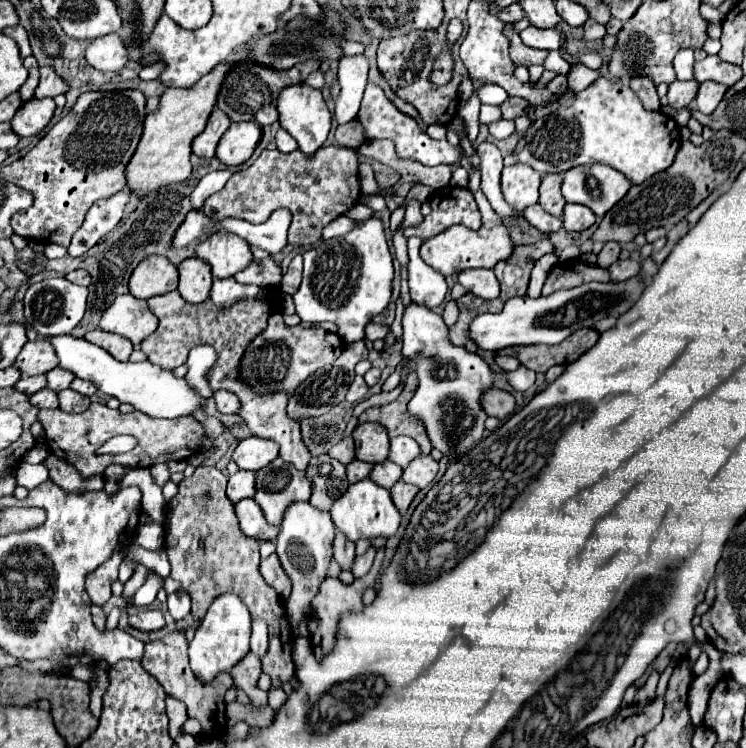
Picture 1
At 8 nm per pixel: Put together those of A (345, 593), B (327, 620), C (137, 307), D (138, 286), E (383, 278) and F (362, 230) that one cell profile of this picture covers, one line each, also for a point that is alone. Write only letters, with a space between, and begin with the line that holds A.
A B
C
D
E F

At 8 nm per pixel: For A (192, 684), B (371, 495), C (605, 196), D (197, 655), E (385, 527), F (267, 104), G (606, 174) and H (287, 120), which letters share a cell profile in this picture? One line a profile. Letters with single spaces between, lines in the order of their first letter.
A
B E
C G
D
F
H

